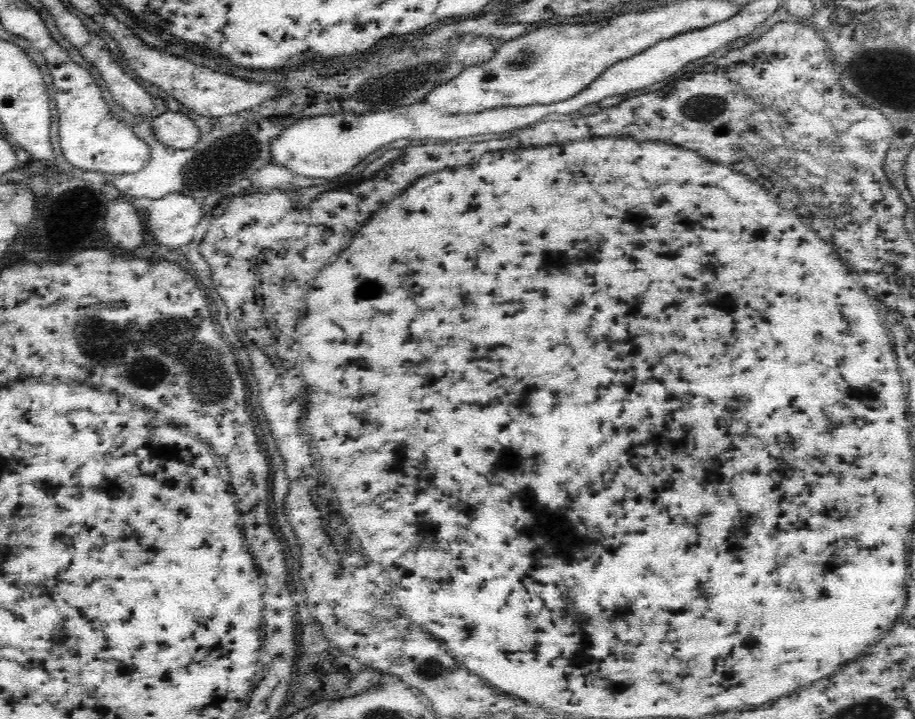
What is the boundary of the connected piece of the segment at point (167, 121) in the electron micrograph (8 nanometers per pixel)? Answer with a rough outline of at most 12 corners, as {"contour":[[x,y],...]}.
{"contour":[[166,110],[151,123],[156,140],[192,150],[200,138],[194,121]]}

